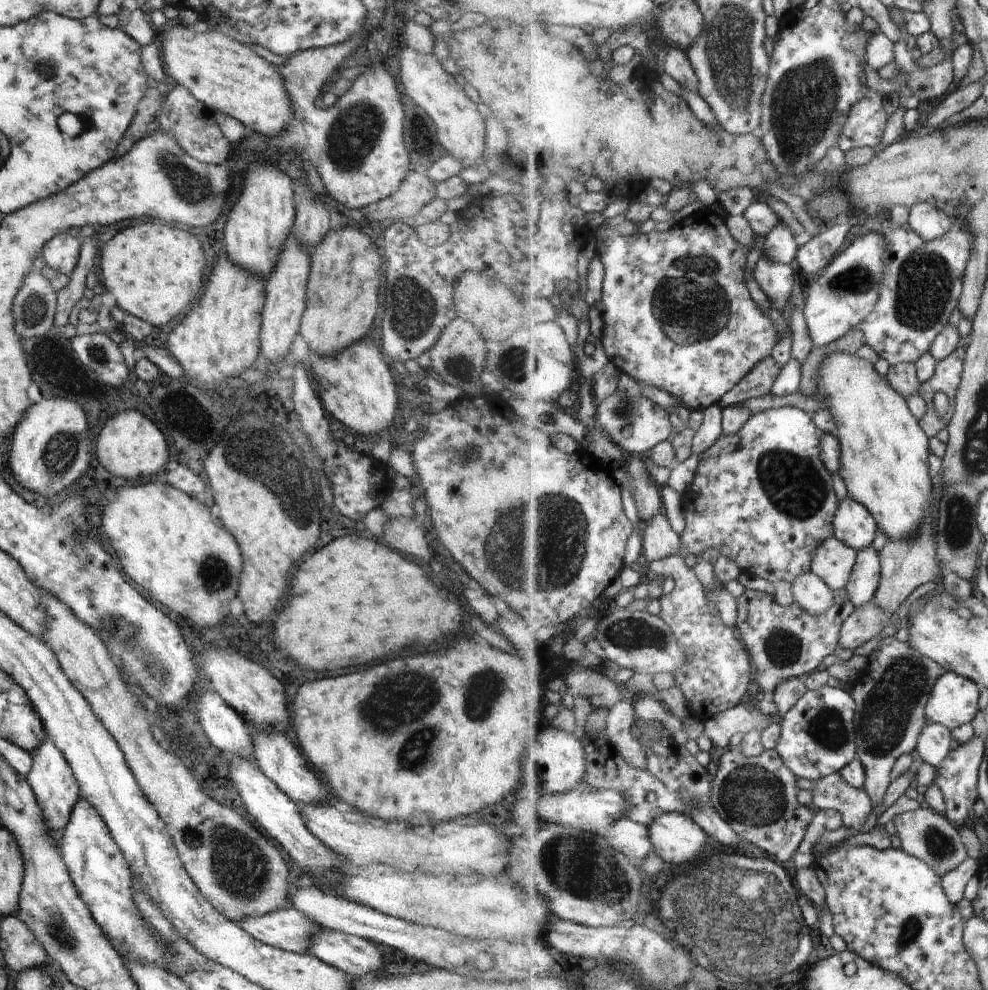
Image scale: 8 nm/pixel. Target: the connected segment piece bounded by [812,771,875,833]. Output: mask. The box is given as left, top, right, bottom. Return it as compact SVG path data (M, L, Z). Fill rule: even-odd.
M842 771L814 781L812 806L818 811L836 810L845 819L845 826L862 833L867 828L875 807L865 789L851 786Z

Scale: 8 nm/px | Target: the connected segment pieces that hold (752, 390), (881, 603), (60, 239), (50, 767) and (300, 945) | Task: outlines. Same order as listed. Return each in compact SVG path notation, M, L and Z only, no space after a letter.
M769 357L755 370L752 370L752 373L735 390L732 390L719 406L726 410L738 407L749 399L770 395L774 392L775 386L784 372L784 368L774 358Z
M929 515L927 524L923 532L912 541L894 541L889 540L881 554L883 565L883 580L878 590L877 596L873 601L875 606L895 617L897 610L922 586L927 582L939 580L942 582L944 569L938 566L939 549L937 538L932 536L932 516Z
M65 232L52 238L41 251L46 265L55 272L67 275L78 265L81 243Z
M48 736L29 754L33 764L30 773L25 778L35 795L36 801L39 803L40 809L43 811L47 827L58 841L61 838L62 830L68 825L74 806L79 800L79 785L74 779L67 759L64 758L62 752Z
M284 907L264 915L246 916L237 925L263 944L302 955L307 954L311 932L322 929L295 909Z

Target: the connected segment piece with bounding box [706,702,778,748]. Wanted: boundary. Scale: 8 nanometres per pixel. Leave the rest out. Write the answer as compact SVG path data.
M741 703L737 708L718 714L712 721L706 723L706 732L715 741L716 747L730 746L734 734L742 733L745 736L754 730L764 732L778 716L762 714L754 704Z

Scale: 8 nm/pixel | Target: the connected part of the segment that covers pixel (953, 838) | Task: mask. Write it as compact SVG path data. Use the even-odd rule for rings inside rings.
M931 809L927 811L909 811L899 814L895 819L898 835L902 840L902 849L910 855L923 859L931 864L943 878L947 878L951 871L961 866L969 857L967 844L963 834L946 815Z

